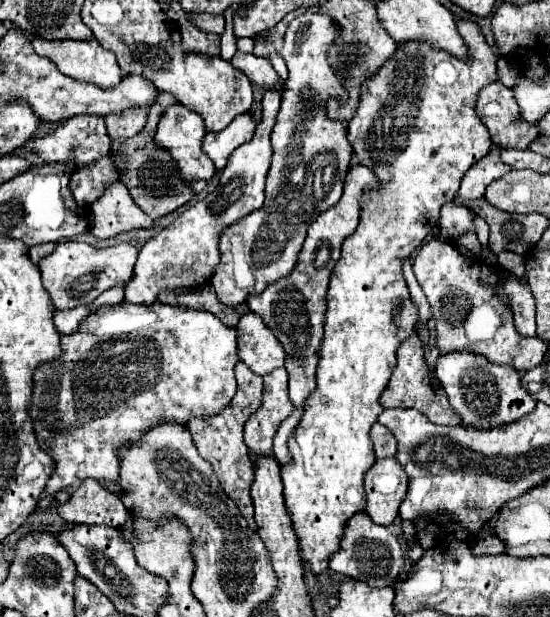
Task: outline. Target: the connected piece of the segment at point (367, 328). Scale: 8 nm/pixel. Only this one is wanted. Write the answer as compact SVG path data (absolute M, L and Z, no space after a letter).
M461 17L455 19L459 35L469 49L467 59L457 59L447 51L431 49L427 41L407 41L397 45L395 55L361 85L359 109L349 123L349 141L355 155L361 165L375 173L379 187L363 193L359 227L343 241L341 259L331 273L323 323L325 333L319 349L317 389L305 399L303 417L287 439L291 461L281 465L285 505L299 541L301 561L313 575L323 573L329 567L329 555L339 551L347 519L365 509L363 475L375 463L369 429L383 411L379 397L397 365L397 349L413 335L419 321L419 309L411 301L403 279L403 261L423 243L433 225L437 225L439 209L453 201L467 169L485 157L493 145L487 127L475 113L475 103L479 91L497 79L497 57L477 23Z

